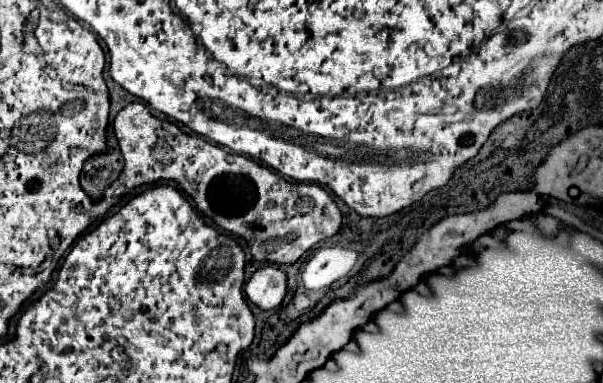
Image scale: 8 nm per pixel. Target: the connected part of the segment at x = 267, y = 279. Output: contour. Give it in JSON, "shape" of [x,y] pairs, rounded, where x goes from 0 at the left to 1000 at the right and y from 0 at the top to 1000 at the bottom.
{"shape":[[[441,692],[428,702],[405,749],[411,786],[438,812],[458,807],[474,775],[474,718],[458,692]]]}

